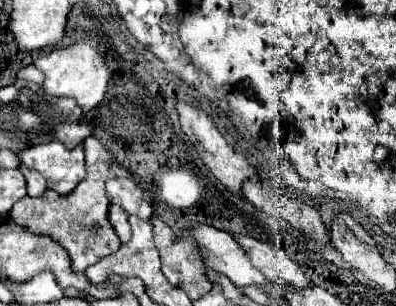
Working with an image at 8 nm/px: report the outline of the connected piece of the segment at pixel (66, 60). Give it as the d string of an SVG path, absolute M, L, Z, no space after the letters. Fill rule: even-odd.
M79 41L65 49L55 49L49 55L41 55L33 61L37 69L43 71L43 91L53 97L73 97L83 111L91 111L99 101L103 101L107 91L107 81L111 71L107 69L103 57L89 41Z

